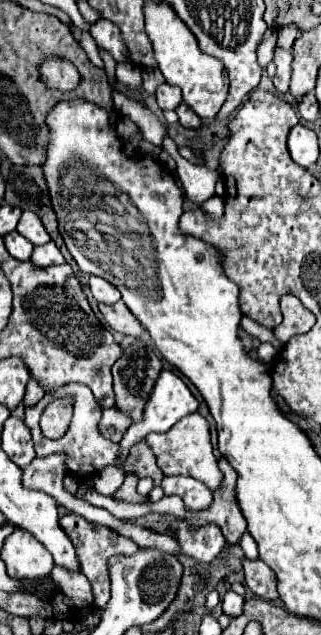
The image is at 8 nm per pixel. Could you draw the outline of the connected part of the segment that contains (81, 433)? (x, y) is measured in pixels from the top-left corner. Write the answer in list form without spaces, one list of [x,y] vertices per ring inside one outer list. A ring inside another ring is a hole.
[[[67,384],[67,386],[63,386],[57,392],[45,394],[35,406],[25,408],[25,424],[31,430],[37,456],[47,456],[47,454],[53,454],[53,452],[67,452],[69,454],[67,470],[73,472],[73,474],[91,474],[91,472],[97,472],[97,470],[101,470],[101,468],[105,468],[105,466],[109,466],[109,464],[115,462],[115,456],[117,456],[119,446],[99,434],[99,420],[101,420],[101,408],[99,408],[95,396],[91,394],[91,390],[85,384]],[[57,398],[71,398],[74,401],[73,417],[67,433],[61,439],[51,440],[51,438],[45,438],[43,436],[43,432],[39,428],[39,418],[41,418],[45,406],[49,402],[57,400]],[[85,460],[89,464],[85,464]]]

